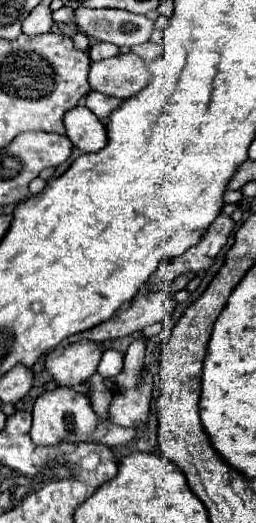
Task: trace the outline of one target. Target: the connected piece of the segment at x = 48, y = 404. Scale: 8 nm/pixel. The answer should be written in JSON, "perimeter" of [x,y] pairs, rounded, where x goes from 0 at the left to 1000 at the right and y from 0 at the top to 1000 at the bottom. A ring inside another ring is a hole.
{"perimeter":[[[258,742],[188,746],[156,761],[141,761],[125,795],[133,795],[133,807],[125,807],[117,837],[141,853],[219,853],[234,845],[250,849],[359,845],[359,849],[406,849],[406,853],[469,853],[469,849],[500,849],[523,837],[516,818],[477,818],[422,803],[383,799],[336,757]]]}

